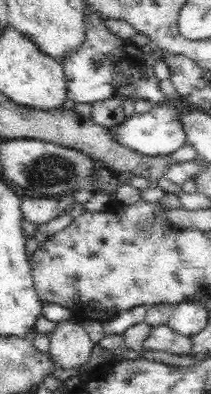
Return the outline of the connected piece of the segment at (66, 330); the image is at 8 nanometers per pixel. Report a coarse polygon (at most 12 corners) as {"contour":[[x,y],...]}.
{"contour":[[78,319],[57,323],[48,358],[56,367],[79,371],[95,343]]}

